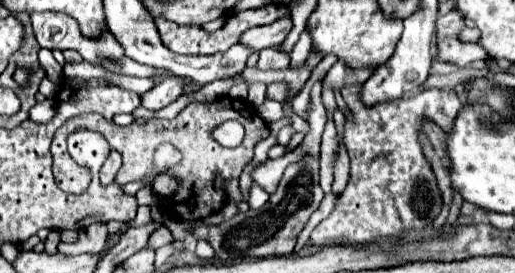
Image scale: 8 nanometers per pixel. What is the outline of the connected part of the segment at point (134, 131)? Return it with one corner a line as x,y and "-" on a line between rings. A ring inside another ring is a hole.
219,97
213,103
193,101
175,119
157,119
155,117
147,125
131,123
127,127
119,127
115,123
105,121
101,115
79,115
79,117
69,119
61,127
61,131
71,133
71,131
75,131
79,127
101,133
107,139
111,149
117,149
117,151
123,153
123,167
119,169
119,173
115,177
115,183
125,185
125,183
131,183
131,181
147,181
145,187
153,187
153,183
155,183
155,179
159,175
175,177
177,183
179,183
179,189
173,195
167,195
167,197
161,197
161,199
163,199
165,207
175,215
175,219
181,219
181,221
197,221
197,219
203,219
203,217
207,217
211,213
221,211
223,205
227,203
225,183
239,177
243,165
247,161
251,161
251,157
253,157
253,147
261,139
265,139
269,135
269,127
259,117
257,109
251,103
243,101
243,99
231,99
231,97
-
231,119
239,121
245,127
245,139
235,149
221,147
213,139
213,131
219,125
223,125
225,121
231,121
-
163,143
171,143
175,149
179,149
183,159
177,165
173,165
173,167
169,167
169,169
165,169
165,171
161,171
157,175
151,175
155,171
153,155
155,155
157,147
163,145
-
193,207
199,207
201,213
193,213
191,211

